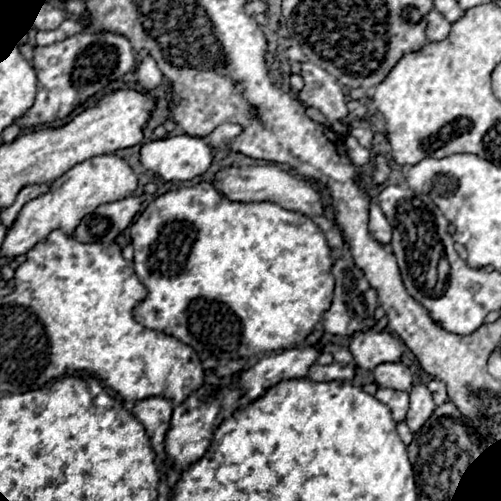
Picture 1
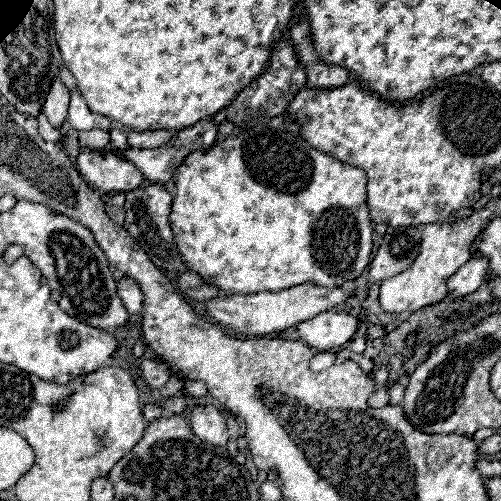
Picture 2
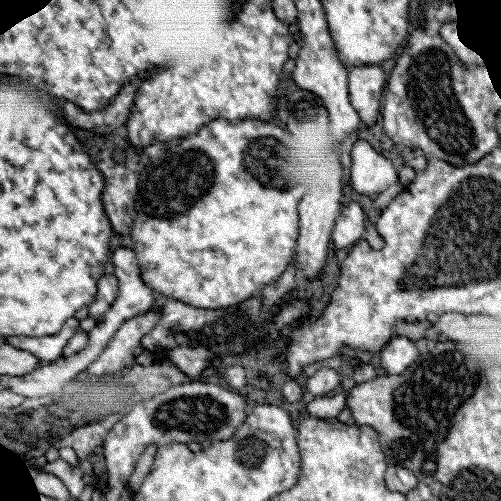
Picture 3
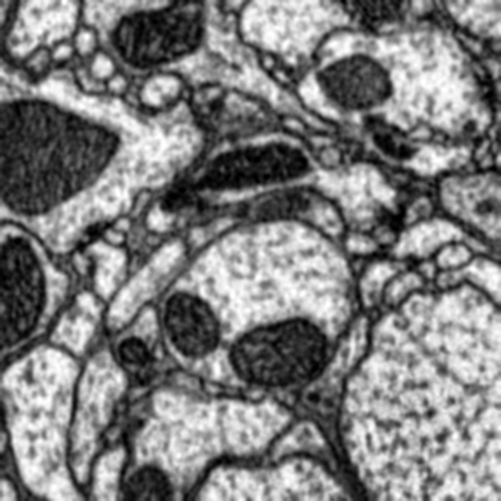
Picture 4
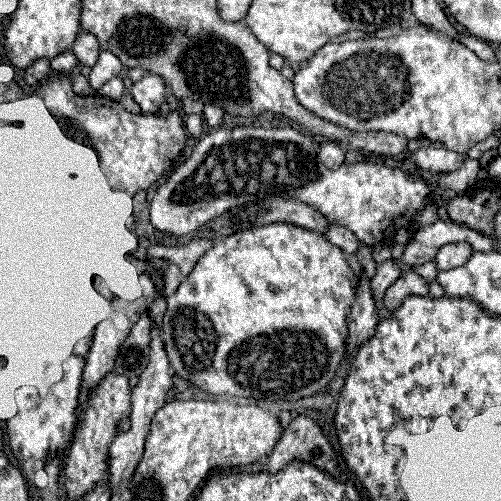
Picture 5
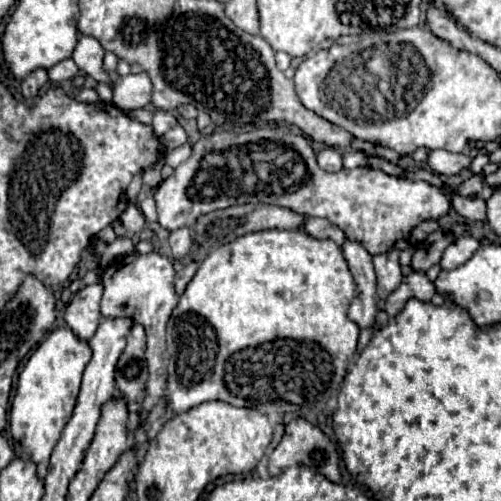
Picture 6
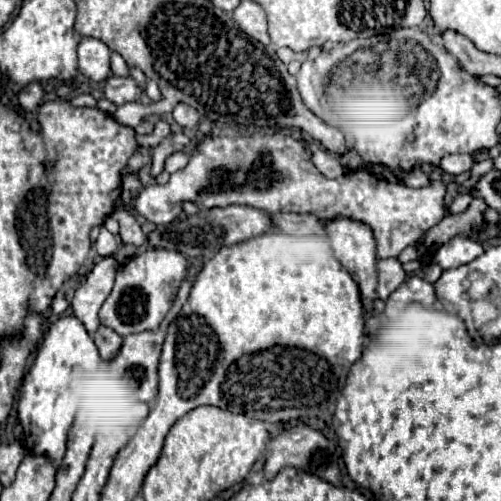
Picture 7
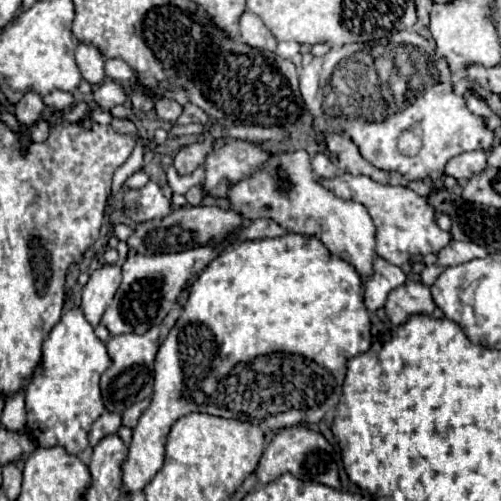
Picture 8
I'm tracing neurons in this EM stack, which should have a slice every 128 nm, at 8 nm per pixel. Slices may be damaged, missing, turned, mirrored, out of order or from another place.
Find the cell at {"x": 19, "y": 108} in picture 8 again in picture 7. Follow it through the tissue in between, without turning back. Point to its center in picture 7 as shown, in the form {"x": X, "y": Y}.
{"x": 30, "y": 99}

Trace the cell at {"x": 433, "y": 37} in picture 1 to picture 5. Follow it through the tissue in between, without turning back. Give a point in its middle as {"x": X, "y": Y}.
{"x": 234, "y": 4}

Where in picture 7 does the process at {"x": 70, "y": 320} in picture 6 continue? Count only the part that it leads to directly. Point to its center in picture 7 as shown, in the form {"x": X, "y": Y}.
{"x": 86, "y": 306}

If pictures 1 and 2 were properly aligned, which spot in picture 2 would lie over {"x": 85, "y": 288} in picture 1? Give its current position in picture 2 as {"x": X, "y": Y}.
{"x": 409, "y": 189}

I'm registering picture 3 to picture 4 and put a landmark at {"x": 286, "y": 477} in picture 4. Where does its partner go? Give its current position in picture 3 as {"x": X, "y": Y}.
{"x": 105, "y": 73}

